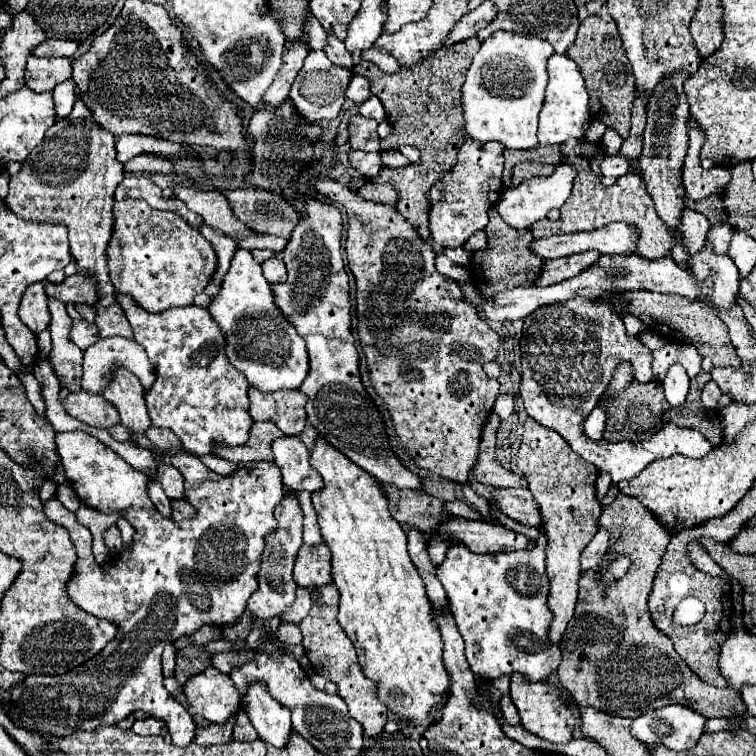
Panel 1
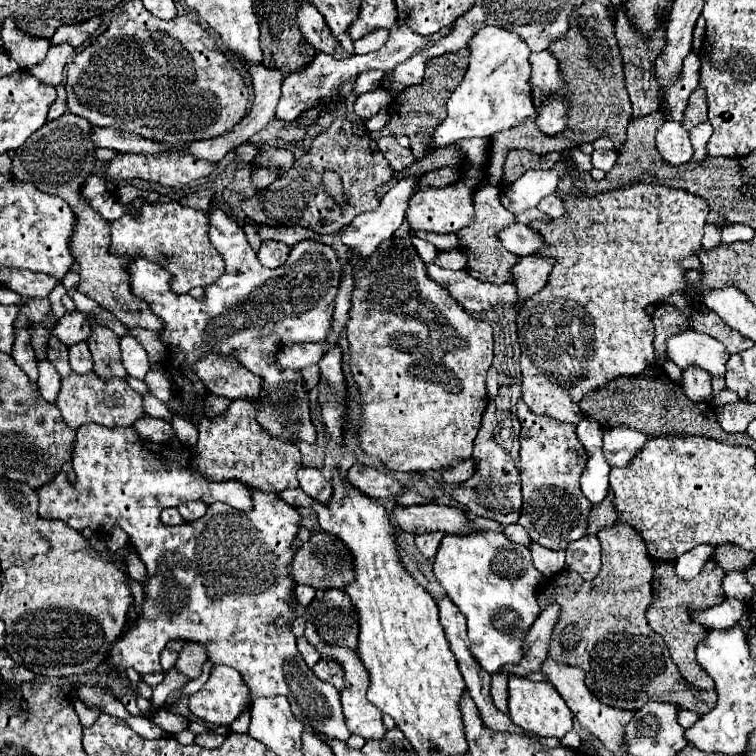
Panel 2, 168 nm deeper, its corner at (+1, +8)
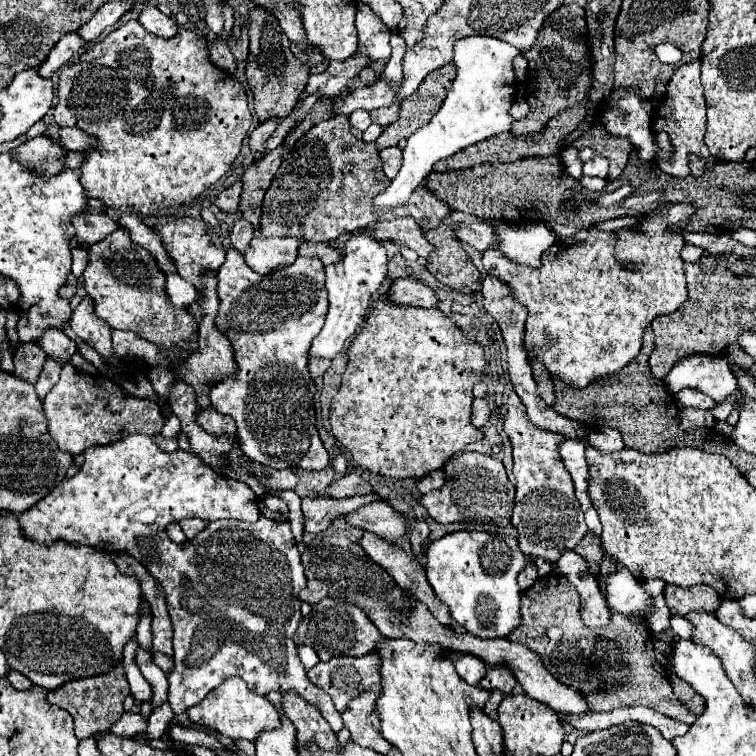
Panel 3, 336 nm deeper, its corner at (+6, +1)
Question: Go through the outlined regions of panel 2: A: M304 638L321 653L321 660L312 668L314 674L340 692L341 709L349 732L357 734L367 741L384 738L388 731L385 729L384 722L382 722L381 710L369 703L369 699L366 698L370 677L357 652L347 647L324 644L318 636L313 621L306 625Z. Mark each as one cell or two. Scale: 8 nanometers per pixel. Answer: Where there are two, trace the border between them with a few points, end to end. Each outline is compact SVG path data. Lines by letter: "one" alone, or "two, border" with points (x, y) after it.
A: two, border (321, 657), (333, 658), (342, 668), (345, 685), (341, 692)

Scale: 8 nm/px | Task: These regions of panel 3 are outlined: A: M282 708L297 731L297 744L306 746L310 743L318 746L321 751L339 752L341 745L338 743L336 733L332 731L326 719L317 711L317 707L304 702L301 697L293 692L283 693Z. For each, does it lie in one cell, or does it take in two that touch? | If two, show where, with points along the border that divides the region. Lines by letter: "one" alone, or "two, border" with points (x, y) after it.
A: one

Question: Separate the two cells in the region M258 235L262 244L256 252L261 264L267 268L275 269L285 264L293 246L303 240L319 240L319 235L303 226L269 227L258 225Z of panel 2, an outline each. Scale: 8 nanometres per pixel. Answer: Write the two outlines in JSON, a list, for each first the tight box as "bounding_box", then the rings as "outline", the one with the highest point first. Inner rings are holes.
[{"bounding_box":[258,225,319,247],"outline":[[[258,225],[258,235],[261,240],[273,240],[282,242],[289,247],[296,246],[303,240],[319,240],[319,235],[303,226],[279,226],[269,227],[265,225]]]},{"bounding_box":[256,240,292,269],"outline":[[[263,240],[261,247],[256,252],[257,258],[261,264],[267,268],[275,269],[285,264],[292,247],[282,242],[273,240]]]}]

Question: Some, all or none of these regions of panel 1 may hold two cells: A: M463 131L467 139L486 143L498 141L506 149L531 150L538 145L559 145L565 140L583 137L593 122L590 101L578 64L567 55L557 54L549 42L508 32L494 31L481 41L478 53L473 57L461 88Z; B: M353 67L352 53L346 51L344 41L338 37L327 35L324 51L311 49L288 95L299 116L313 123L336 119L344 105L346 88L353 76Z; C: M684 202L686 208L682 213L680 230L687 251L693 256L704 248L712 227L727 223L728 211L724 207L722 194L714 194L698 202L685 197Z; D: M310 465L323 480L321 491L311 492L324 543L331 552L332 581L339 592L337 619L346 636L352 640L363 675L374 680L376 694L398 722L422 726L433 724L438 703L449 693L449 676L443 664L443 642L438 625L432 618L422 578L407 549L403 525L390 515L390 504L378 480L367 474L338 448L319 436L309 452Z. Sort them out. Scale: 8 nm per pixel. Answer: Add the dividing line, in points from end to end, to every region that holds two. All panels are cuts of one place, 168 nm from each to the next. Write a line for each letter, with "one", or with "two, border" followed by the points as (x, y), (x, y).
A: two, border (554, 52), (546, 60), (548, 80), (536, 129), (539, 144)
B: two, border (324, 51), (336, 65), (351, 69)
C: two, border (686, 207), (692, 207), (700, 211), (714, 225)
D: one

